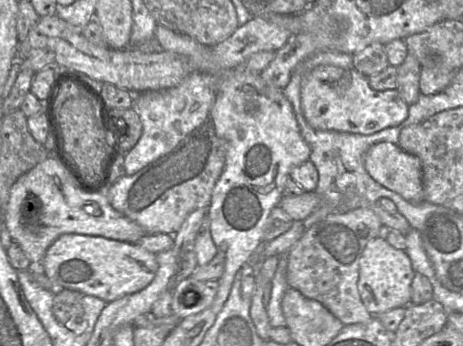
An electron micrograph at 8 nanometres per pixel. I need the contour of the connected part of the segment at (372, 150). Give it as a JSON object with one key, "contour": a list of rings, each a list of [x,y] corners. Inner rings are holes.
{"contour":[[[390,142],[372,145],[364,156],[368,174],[379,184],[419,204],[424,201],[420,159]]]}

